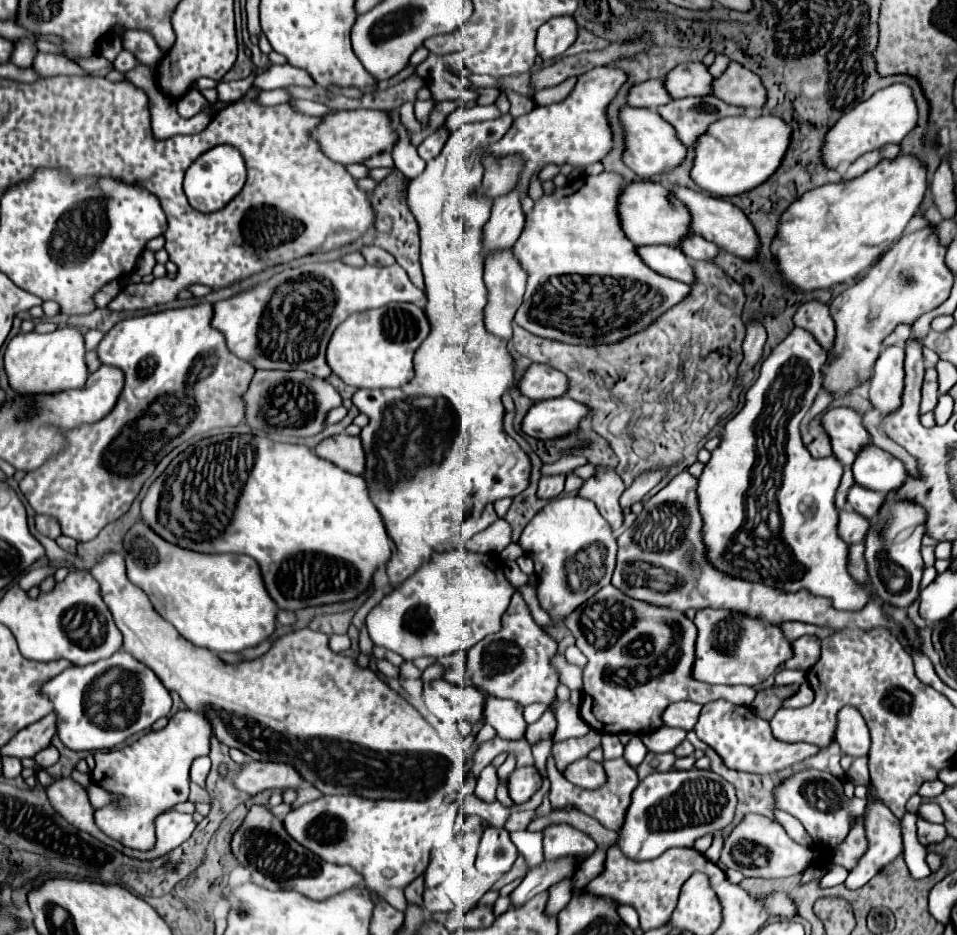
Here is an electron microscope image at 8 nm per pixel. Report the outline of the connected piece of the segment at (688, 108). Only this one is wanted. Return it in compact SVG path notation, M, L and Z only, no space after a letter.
M682 98L672 100L666 106L658 108L660 116L670 122L678 138L688 146L694 148L698 138L708 130L712 122L718 122L726 116L740 116L744 114L742 108L724 104L720 98Z

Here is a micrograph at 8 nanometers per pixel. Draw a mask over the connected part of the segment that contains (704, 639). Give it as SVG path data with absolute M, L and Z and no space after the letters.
M698 610L694 624L698 628L694 678L708 684L746 684L756 686L774 674L776 666L792 656L790 642L776 626L766 626L760 620L728 612L728 610Z

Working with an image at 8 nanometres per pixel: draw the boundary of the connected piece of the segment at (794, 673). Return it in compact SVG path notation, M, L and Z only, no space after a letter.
M780 670L776 674L776 684L782 686L782 684L802 684L806 682L806 672L802 670Z

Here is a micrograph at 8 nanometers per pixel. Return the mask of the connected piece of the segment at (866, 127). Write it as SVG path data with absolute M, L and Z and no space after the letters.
M894 84L878 90L872 98L860 102L854 110L844 114L826 134L826 142L822 146L822 160L828 168L838 168L840 162L854 162L860 154L878 150L890 142L900 144L902 138L914 130L918 122L918 106L914 100L914 92L908 84Z

